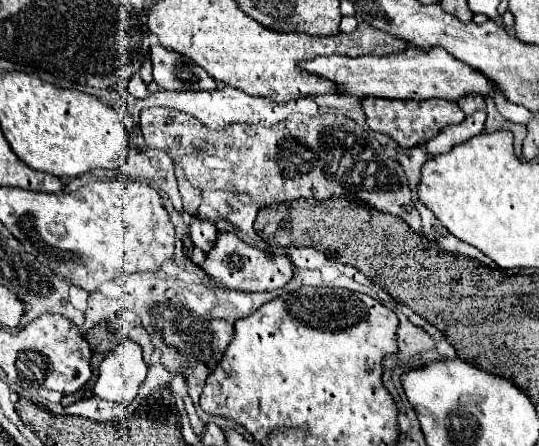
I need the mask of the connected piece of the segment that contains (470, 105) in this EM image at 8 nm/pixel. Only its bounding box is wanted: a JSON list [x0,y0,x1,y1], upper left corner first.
[457,94,485,116]

